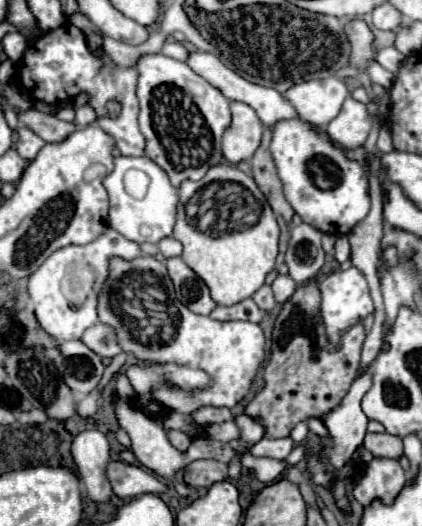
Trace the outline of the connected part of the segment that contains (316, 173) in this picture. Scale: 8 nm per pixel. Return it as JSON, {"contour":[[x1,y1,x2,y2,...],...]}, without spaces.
{"contour":[[290,119,290,121,278,121,274,125,274,135,270,143,270,151,278,169,278,177,284,183,284,195,292,209,300,215,304,223,314,225,316,229,330,233,330,235,346,235,358,221,362,221,370,211,370,193,368,193,368,181,366,173,360,161,350,161,340,147,330,139,328,133,316,131,312,125]]}

